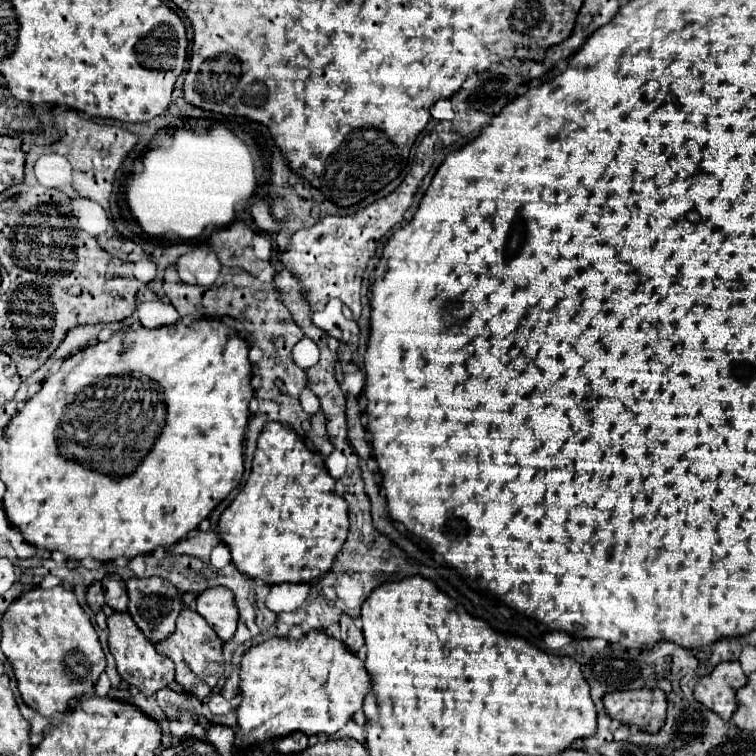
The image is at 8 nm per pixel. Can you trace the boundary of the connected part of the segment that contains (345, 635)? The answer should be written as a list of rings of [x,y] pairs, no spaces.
[[[341,616],[341,640],[347,646],[349,652],[353,654],[361,654],[363,648],[363,632],[355,626],[355,622],[349,616]]]

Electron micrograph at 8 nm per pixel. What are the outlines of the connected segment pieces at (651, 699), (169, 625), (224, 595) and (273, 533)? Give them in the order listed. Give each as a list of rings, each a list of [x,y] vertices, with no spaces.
[[[657,688],[611,692],[605,694],[603,704],[609,718],[627,726],[637,726],[641,732],[655,734],[665,724],[667,696]]]
[[[159,576],[145,578],[145,580],[131,578],[131,580],[127,580],[127,596],[129,596],[129,614],[131,614],[133,622],[137,624],[137,628],[141,628],[145,638],[149,638],[149,642],[159,644],[173,634],[175,620],[181,614],[183,604],[181,604],[179,590],[171,582],[167,582]]]
[[[223,586],[205,590],[195,600],[195,610],[207,620],[207,624],[217,632],[223,642],[233,638],[239,620],[239,612],[233,602],[233,592]]]
[[[267,422],[257,440],[251,476],[231,506],[221,514],[217,532],[231,552],[231,562],[241,574],[259,578],[269,586],[283,582],[309,584],[331,570],[335,556],[343,548],[349,532],[347,502],[335,494],[335,480],[325,470],[325,458],[307,450],[303,440],[289,426]]]

